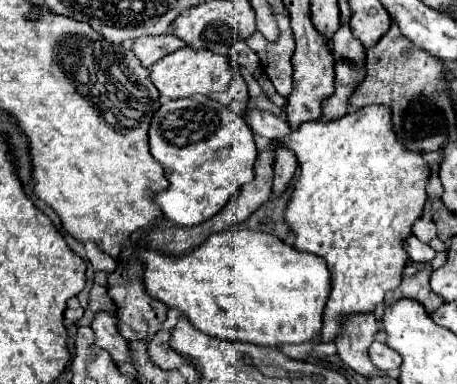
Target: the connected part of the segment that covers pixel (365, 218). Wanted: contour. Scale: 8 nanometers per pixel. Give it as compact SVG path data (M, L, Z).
M365 106L335 122L303 122L299 128L291 128L287 120L281 120L269 112L247 110L245 120L253 132L277 140L291 148L299 160L301 176L295 190L283 208L283 222L295 234L295 248L323 256L331 274L331 296L327 302L323 330L311 344L335 342L343 330L345 316L367 314L383 302L389 290L401 284L403 268L409 260L403 250L403 240L411 234L411 224L421 218L423 204L427 202L425 184L429 178L423 156L407 150L393 132L391 110L387 106Z

